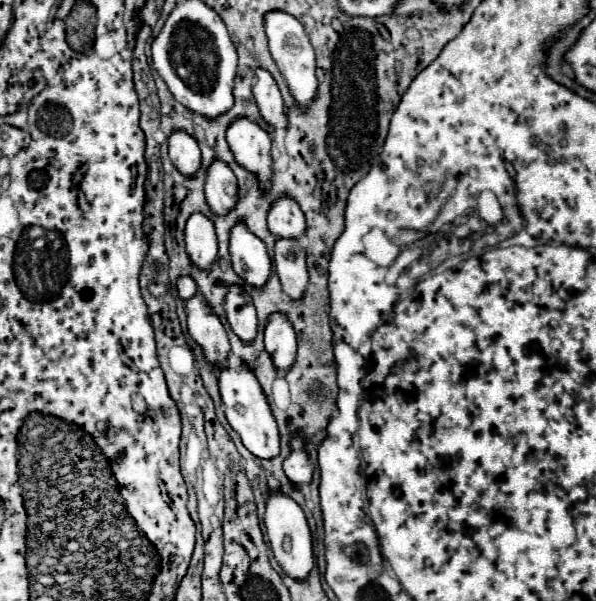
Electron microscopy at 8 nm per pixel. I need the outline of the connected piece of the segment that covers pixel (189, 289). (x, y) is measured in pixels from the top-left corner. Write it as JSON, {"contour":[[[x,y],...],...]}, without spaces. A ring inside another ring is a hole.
{"contour":[[[181,275],[177,279],[177,293],[181,299],[187,299],[187,297],[193,297],[197,293],[197,283],[189,277],[189,275]]]}

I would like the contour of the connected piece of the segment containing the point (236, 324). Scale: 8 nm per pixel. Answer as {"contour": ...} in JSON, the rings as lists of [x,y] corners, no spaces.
{"contour":[[[231,285],[225,295],[225,313],[231,329],[243,341],[253,341],[257,333],[257,315],[251,295],[239,285]]]}

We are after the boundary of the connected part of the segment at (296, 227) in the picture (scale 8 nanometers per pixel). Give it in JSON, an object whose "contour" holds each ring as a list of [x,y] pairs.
{"contour":[[[281,195],[271,203],[267,223],[275,237],[295,237],[297,239],[305,231],[305,215],[301,207],[297,205],[297,201],[289,195]]]}

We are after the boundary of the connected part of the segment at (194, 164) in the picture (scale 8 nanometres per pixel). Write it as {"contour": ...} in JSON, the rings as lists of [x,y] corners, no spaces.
{"contour":[[[181,129],[173,131],[169,137],[169,157],[183,175],[193,175],[201,167],[201,151],[197,141]]]}

